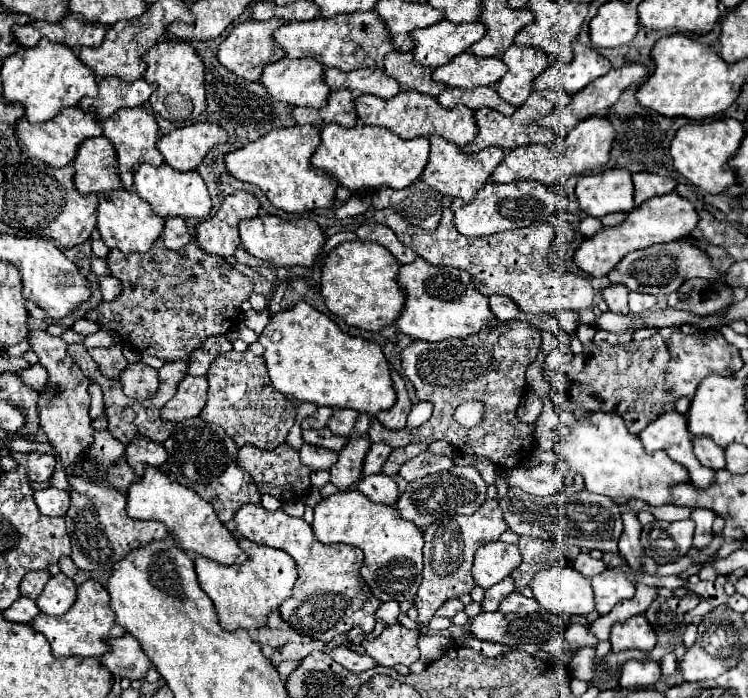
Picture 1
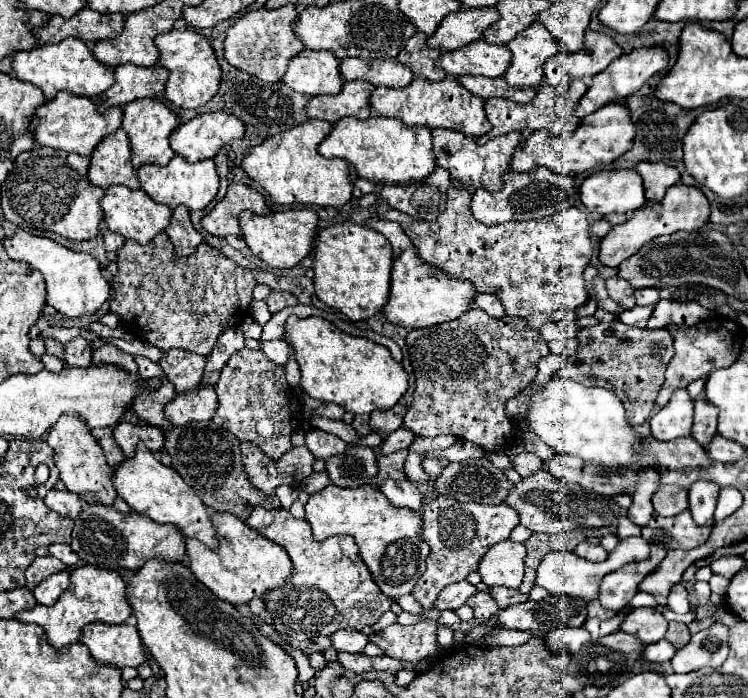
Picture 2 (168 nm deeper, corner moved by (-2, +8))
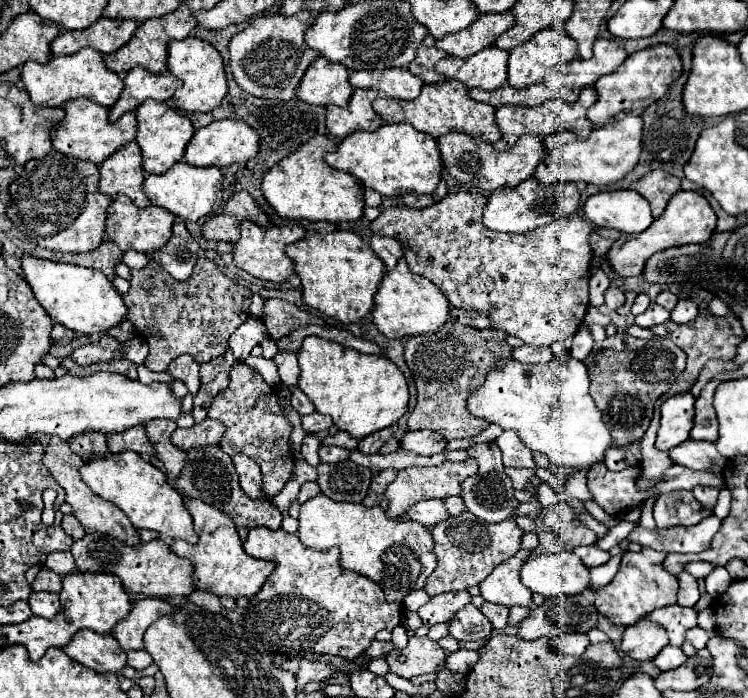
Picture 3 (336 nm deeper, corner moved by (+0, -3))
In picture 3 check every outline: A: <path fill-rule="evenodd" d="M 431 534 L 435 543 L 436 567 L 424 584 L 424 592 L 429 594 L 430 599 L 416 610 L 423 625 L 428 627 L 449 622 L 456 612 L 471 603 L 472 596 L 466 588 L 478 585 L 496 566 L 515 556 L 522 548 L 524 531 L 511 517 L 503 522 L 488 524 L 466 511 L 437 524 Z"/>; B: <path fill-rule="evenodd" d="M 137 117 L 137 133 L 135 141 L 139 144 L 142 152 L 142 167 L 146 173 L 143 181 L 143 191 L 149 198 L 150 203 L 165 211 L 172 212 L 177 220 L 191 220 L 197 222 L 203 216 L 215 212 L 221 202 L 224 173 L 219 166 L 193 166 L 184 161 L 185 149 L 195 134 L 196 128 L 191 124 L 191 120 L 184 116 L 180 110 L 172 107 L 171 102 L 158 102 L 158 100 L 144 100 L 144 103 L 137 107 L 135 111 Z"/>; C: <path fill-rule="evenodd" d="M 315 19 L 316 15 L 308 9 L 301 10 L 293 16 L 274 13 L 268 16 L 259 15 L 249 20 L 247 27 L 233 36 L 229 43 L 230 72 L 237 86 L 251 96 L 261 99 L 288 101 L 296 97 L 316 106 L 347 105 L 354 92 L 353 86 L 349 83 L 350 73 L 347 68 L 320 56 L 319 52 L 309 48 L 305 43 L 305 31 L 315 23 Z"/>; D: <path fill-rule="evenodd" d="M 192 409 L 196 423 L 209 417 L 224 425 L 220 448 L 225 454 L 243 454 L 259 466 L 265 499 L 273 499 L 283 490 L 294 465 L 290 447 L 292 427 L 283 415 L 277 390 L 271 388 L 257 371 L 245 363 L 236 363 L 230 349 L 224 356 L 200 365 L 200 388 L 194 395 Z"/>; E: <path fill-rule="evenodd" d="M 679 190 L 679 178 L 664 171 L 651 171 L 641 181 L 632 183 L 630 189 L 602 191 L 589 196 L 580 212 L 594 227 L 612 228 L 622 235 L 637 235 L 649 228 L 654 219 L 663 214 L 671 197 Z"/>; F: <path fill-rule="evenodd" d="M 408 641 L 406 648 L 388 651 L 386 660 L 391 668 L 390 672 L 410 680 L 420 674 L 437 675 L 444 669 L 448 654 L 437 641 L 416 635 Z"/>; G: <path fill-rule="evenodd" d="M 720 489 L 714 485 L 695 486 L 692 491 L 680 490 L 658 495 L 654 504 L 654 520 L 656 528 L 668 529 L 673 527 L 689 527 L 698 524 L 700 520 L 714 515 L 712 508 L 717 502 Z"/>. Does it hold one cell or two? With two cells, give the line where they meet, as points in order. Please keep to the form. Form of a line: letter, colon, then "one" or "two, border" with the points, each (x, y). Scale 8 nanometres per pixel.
A: two, border (465, 589), (443, 591), (430, 597)
B: two, border (183, 159), (177, 161), (161, 173), (149, 173), (146, 175)
C: two, border (319, 56), (306, 68), (298, 84), (296, 96)
D: two, border (236, 363), (231, 368), (226, 386), (212, 398), (207, 411), (208, 416)
E: two, border (630, 189), (635, 190), (649, 204), (651, 215), (654, 218)
F: one
G: two, border (692, 490), (694, 496), (705, 507), (711, 509)

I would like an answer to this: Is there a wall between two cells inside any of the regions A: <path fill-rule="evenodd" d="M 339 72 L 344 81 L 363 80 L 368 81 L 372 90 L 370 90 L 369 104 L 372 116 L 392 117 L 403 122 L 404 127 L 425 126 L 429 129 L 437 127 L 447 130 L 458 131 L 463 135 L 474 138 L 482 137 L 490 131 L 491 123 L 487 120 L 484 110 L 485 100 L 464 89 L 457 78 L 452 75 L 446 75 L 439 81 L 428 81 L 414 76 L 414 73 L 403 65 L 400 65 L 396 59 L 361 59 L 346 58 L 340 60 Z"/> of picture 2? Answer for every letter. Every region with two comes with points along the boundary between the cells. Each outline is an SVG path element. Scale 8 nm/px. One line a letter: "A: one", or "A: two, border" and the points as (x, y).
A: two, border (414, 76), (405, 84), (391, 87), (386, 84), (378, 84), (373, 87)

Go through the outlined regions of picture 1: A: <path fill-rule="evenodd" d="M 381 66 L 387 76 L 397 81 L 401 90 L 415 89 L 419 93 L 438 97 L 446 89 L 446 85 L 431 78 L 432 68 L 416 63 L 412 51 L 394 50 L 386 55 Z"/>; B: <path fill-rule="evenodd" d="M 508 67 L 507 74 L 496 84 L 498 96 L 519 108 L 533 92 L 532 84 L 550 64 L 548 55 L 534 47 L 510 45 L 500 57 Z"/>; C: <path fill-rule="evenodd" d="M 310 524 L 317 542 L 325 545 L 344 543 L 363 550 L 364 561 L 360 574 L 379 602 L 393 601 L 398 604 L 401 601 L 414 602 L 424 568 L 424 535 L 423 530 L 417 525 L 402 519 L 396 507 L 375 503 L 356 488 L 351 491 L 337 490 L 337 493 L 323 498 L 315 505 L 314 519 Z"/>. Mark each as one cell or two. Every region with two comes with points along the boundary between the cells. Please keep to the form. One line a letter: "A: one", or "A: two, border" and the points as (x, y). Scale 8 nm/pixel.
A: one
B: one
C: one

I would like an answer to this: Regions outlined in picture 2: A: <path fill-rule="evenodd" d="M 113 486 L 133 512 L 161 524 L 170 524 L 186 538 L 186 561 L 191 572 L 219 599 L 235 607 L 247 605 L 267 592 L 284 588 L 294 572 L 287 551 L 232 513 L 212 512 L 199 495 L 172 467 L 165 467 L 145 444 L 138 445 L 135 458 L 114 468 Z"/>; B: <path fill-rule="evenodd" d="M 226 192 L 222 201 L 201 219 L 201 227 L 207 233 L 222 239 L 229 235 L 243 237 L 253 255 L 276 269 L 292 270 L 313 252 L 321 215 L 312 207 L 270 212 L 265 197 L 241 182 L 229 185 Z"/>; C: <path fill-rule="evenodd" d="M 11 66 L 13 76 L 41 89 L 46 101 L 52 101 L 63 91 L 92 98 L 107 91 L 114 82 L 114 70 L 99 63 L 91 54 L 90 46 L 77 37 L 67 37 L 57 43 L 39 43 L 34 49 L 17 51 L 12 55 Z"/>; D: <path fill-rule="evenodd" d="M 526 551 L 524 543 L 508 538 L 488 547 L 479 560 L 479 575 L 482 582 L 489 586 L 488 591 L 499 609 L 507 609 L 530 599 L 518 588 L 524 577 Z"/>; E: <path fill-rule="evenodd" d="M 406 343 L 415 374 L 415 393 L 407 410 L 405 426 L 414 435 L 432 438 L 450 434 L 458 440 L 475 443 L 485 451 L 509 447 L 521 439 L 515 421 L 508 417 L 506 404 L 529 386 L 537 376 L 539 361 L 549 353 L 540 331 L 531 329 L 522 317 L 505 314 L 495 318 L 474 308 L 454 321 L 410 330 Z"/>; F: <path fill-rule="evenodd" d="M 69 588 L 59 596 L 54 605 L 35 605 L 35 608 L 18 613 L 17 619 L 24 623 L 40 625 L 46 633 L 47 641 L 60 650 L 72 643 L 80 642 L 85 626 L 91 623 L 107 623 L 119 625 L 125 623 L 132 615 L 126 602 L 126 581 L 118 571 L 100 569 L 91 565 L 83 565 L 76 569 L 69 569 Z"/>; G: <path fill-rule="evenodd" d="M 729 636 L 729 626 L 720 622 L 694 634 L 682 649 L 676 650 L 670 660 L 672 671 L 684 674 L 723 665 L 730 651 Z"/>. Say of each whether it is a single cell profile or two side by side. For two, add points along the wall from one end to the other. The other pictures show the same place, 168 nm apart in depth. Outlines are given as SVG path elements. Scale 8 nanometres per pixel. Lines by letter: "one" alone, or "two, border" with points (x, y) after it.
A: two, border (211, 511), (209, 515), (218, 546), (214, 549), (197, 538), (186, 538)
B: two, border (269, 212), (258, 213), (245, 209), (238, 217), (242, 236)
C: one
D: two, border (489, 588), (495, 585), (517, 588)
E: one
F: one
G: one

